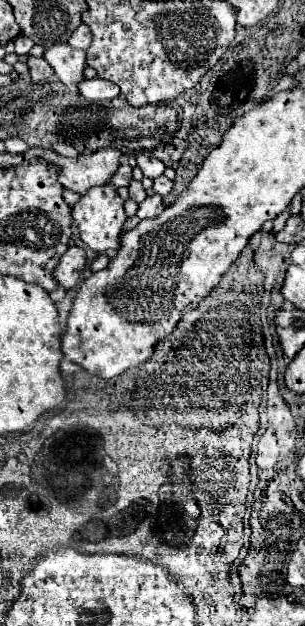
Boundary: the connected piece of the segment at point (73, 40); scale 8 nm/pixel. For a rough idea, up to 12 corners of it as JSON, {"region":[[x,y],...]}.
{"region":[[86,24],[72,32],[68,44],[72,48],[90,46],[90,28]]}

